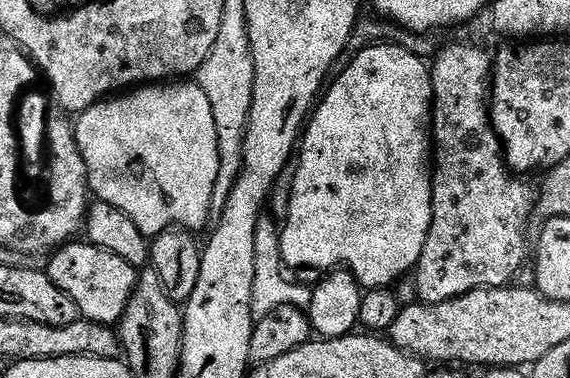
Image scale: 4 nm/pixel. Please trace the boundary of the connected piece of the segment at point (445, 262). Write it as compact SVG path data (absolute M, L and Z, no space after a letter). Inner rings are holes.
M461 41L461 43L454 43L451 47L443 46L441 50L438 51L436 55L434 55L432 59L432 66L430 67L430 80L432 81L432 93L434 94L432 100L432 225L428 229L428 237L424 241L424 249L420 253L420 257L418 258L418 265L416 270L413 272L412 278L414 284L416 285L416 289L418 290L418 299L423 303L443 303L444 301L448 301L449 299L455 299L456 297L460 297L461 295L467 295L469 291L475 291L476 289L484 289L485 287L505 287L507 284L511 282L510 279L514 274L517 273L518 270L522 267L522 262L526 259L526 231L528 235L528 224L531 222L532 216L534 214L534 203L536 198L536 187L530 183L525 183L525 178L519 177L517 174L511 172L510 168L506 166L503 159L503 149L501 143L498 141L498 134L495 133L493 127L490 126L490 109L488 106L488 96L490 93L490 77L492 74L492 59L489 54L485 55L484 52L481 51L483 49L481 46L475 45L473 43L467 41Z

